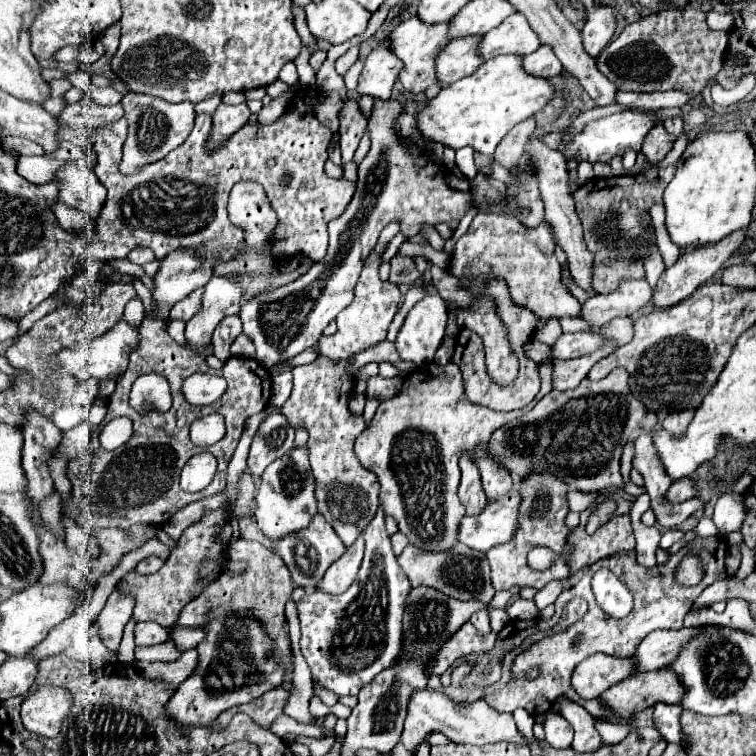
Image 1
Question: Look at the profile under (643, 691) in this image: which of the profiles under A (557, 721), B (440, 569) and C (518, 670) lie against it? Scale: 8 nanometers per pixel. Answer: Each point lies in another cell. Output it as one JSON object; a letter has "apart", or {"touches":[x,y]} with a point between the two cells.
{"A":"apart","B":"apart","C":{"touches":[606,706]}}

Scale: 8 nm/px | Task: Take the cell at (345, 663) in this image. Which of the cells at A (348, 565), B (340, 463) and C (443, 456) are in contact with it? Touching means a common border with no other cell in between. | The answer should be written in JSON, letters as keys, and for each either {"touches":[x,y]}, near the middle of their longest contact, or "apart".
{"A":{"touches":[355,576]},"B":{"touches":[371,519]},"C":{"touches":[383,508]}}

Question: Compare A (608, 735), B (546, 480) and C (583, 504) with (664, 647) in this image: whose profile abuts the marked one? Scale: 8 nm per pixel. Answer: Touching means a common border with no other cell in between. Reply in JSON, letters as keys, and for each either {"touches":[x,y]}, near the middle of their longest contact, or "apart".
{"A":"apart","B":"apart","C":"apart"}

